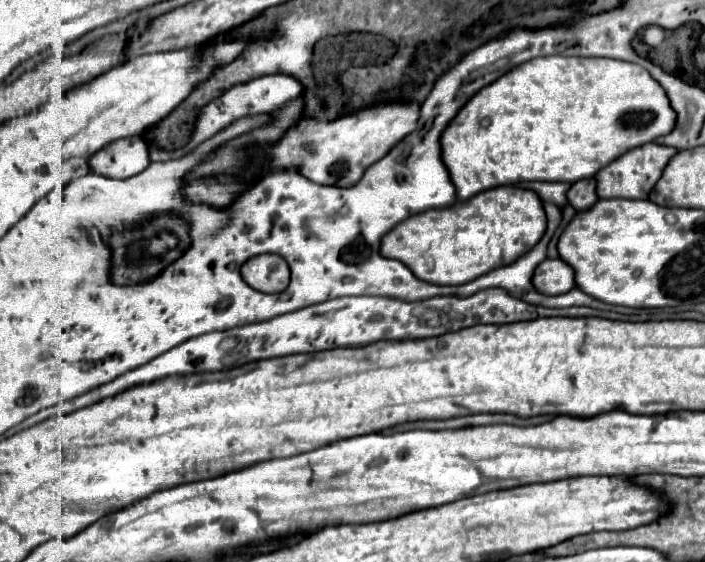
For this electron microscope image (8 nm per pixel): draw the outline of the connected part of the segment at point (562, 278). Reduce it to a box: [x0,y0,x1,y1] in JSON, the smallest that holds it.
[533,258,575,296]

